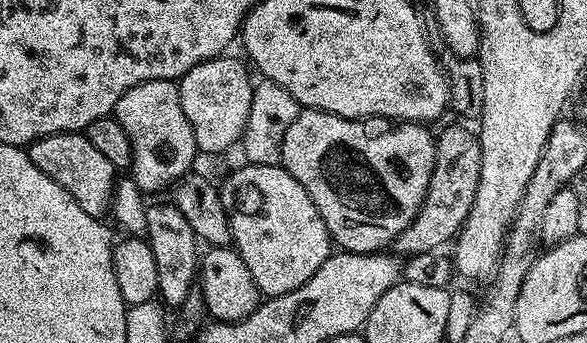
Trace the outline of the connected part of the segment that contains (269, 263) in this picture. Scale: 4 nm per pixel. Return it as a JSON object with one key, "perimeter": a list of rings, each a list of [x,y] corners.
{"perimeter":[[[242,164],[239,170],[234,170],[227,176],[226,183],[221,183],[220,193],[222,195],[222,203],[226,209],[226,215],[230,221],[230,237],[232,239],[233,249],[237,250],[239,256],[244,260],[244,264],[248,264],[248,272],[252,272],[252,280],[256,280],[259,291],[261,291],[263,295],[275,298],[284,292],[292,292],[296,288],[300,288],[300,284],[307,282],[312,276],[312,272],[316,272],[316,268],[320,268],[320,264],[324,264],[324,260],[330,258],[332,253],[332,239],[328,228],[324,224],[324,220],[320,216],[316,204],[312,204],[312,196],[308,196],[308,192],[304,192],[302,185],[286,171],[285,166],[281,164],[276,166],[252,166]]]}

